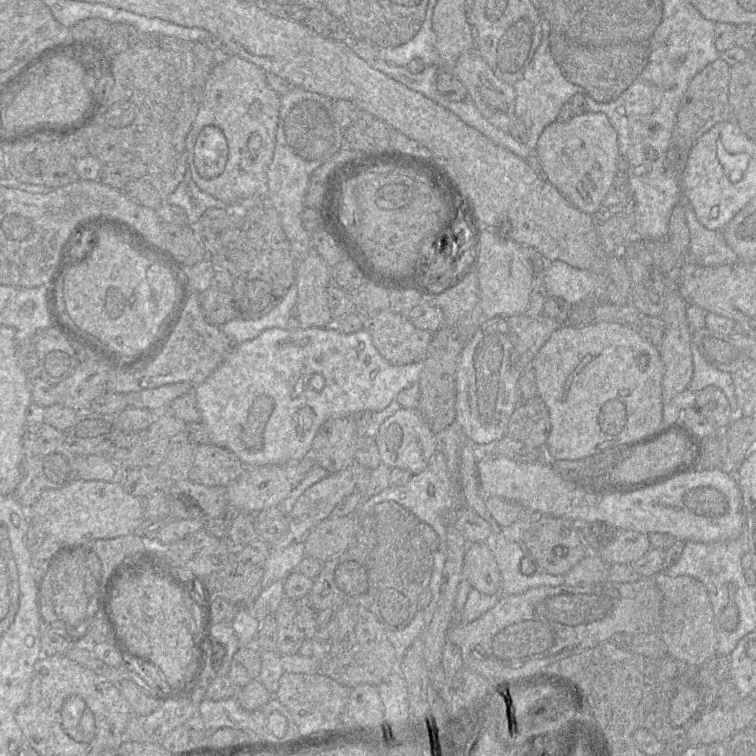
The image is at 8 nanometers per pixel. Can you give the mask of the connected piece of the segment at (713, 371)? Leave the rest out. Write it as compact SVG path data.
M693 341L690 343L690 349L693 362L693 375L687 389L693 394L696 394L707 386L718 387L727 397L730 407L734 413L734 417L735 415L738 415L732 374L721 371L710 365L702 357L697 345Z

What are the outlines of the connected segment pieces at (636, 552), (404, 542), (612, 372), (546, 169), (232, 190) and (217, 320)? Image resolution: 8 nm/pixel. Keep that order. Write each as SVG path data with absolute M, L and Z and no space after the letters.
M620 531L597 553L607 564L630 564L650 549L648 535L635 531Z
M393 501L381 502L366 513L359 513L357 508L350 516L357 519L353 543L345 551L322 563L321 571L307 595L318 628L326 626L341 607L358 606L370 611L385 630L402 630L418 611L418 597L428 587L434 565L433 551L419 531L421 521L411 511Z
M593 322L583 327L571 327L565 324L556 329L544 346L537 352L532 360L535 372L537 395L541 397L549 411L551 431L545 445L545 452L551 461L579 460L591 457L605 449L613 449L617 445L640 437L652 434L662 429L663 423L663 396L662 380L664 376L664 363L661 359L659 347L655 347L636 331L619 323Z
M586 111L567 122L549 124L538 139L535 154L547 181L574 207L592 216L612 189L618 171L618 135L604 113Z
M237 55L210 70L200 106L186 137L187 167L197 187L220 201L232 205L252 195L267 198L267 171L273 158L281 95L267 83L266 72Z
M211 287L200 293L203 314L208 322L221 326L234 318L234 302L231 291L219 291Z

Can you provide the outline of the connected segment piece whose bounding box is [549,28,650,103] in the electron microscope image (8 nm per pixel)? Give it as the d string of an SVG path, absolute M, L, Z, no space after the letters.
M552 28L549 48L562 75L569 82L581 86L597 102L609 103L626 91L647 65L650 39L605 47L585 47L572 42L562 32Z

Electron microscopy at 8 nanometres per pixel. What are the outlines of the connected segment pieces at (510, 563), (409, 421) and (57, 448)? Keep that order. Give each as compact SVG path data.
M493 530L485 543L489 546L502 577L501 595L520 594L540 586L564 585L564 575L538 572L522 543L507 540Z
M400 408L380 425L374 438L382 464L390 468L409 471L412 475L424 471L429 465L431 457L438 450L437 435L432 431L418 408Z
M46 423L26 425L22 439L22 479L14 491L16 501L24 508L31 507L43 491L59 489L78 479L76 455L67 448L64 432Z

